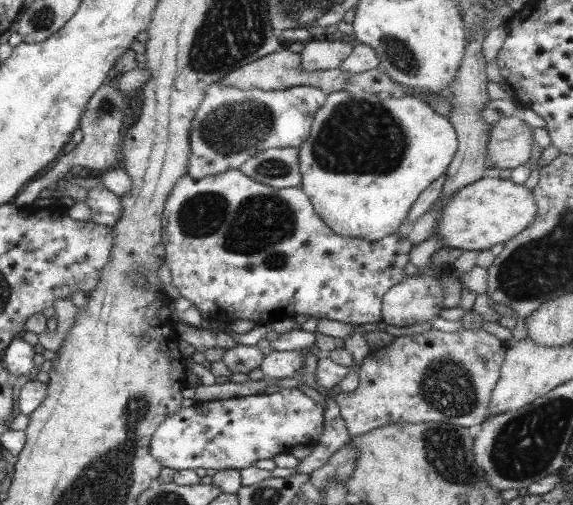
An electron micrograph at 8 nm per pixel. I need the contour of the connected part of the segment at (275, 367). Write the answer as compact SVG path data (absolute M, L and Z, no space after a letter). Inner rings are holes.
M310 347L298 351L280 352L274 350L265 356L265 361L260 369L268 380L278 381L283 378L293 378L299 369L304 368L303 355L308 352L310 352Z

